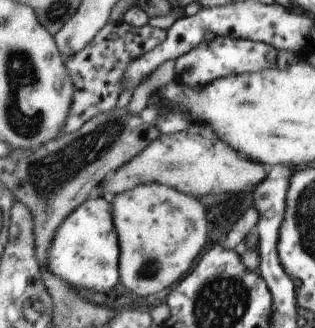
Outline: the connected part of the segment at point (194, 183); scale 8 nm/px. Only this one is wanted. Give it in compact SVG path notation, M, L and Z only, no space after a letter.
M181 132L162 134L141 154L105 178L99 184L98 190L103 197L112 198L141 184L154 182L174 187L175 190L183 191L195 198L243 191L250 194L268 177L267 174L269 173L261 164L243 158L217 136L209 138L199 132Z

